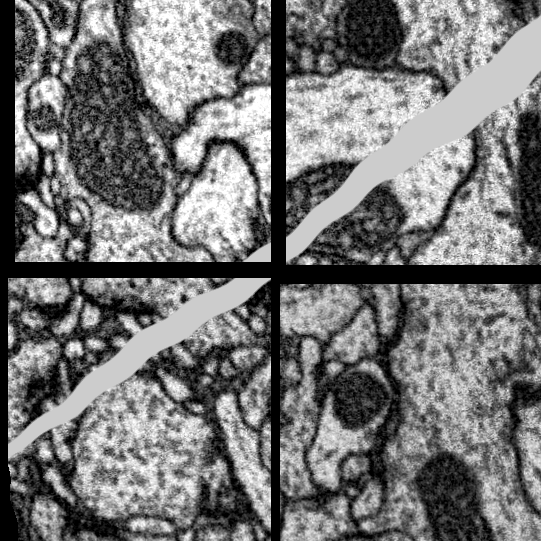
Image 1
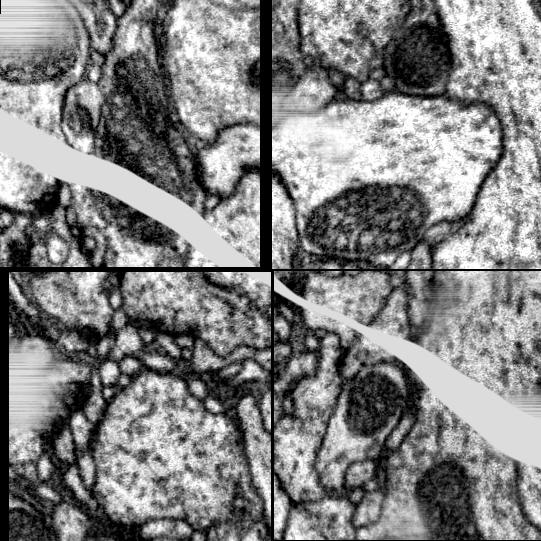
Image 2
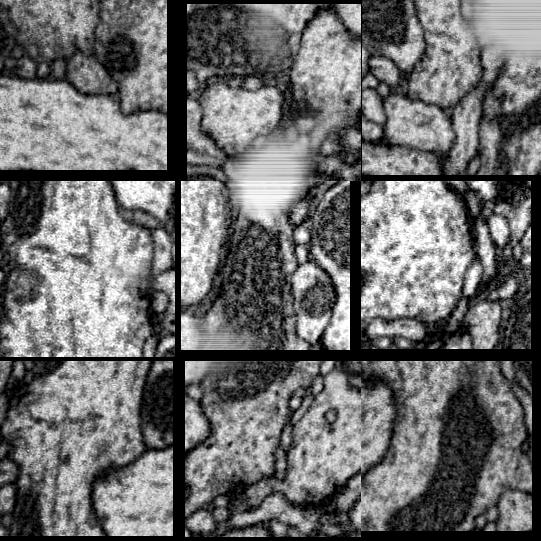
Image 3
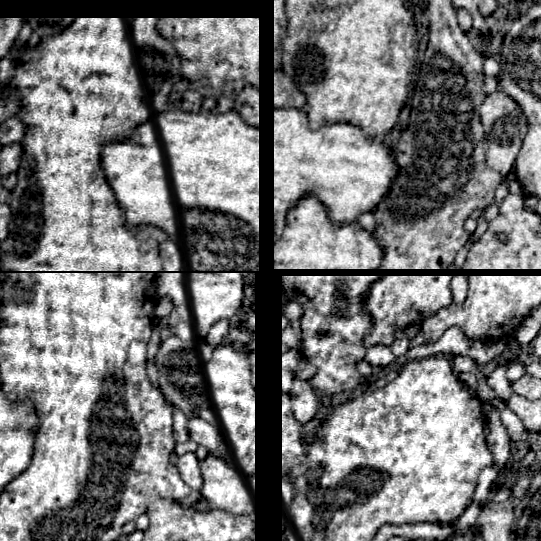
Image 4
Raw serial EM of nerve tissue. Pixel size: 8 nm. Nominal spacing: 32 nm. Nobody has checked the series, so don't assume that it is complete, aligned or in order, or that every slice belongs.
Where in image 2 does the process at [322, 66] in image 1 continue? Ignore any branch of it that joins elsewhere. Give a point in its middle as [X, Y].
[372, 91]

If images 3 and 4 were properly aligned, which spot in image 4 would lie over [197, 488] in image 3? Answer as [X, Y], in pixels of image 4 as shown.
[375, 319]

